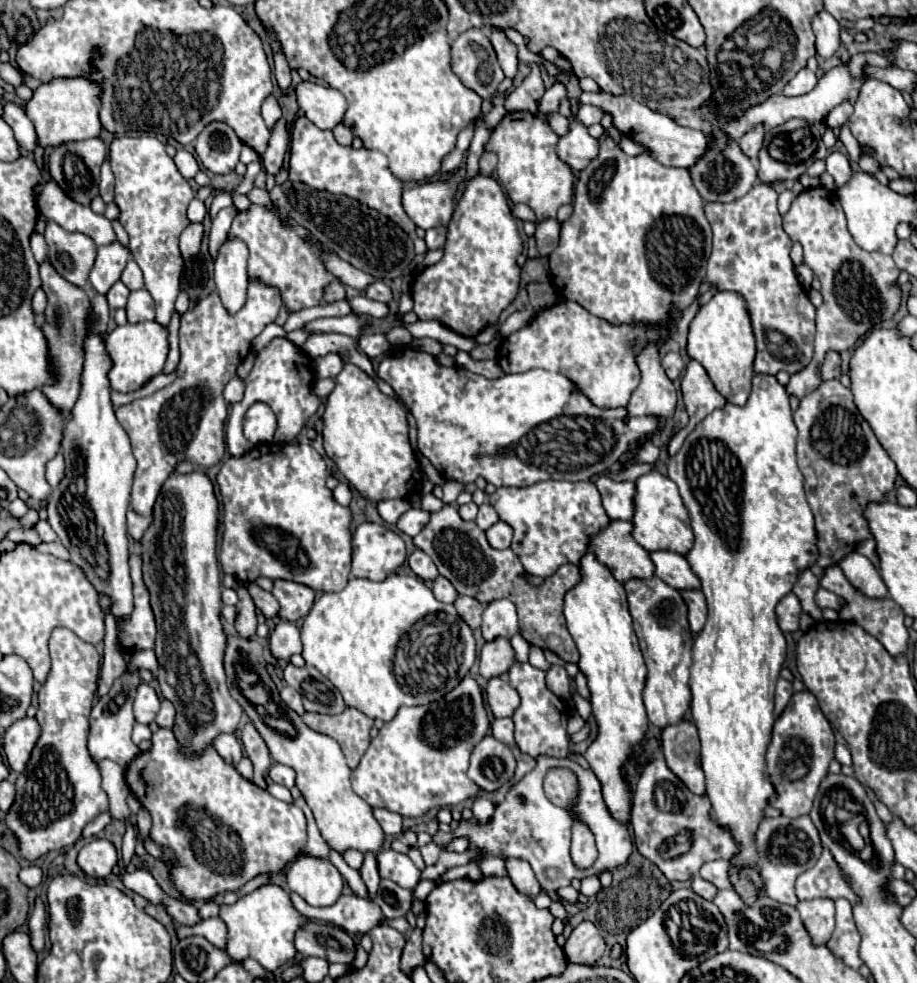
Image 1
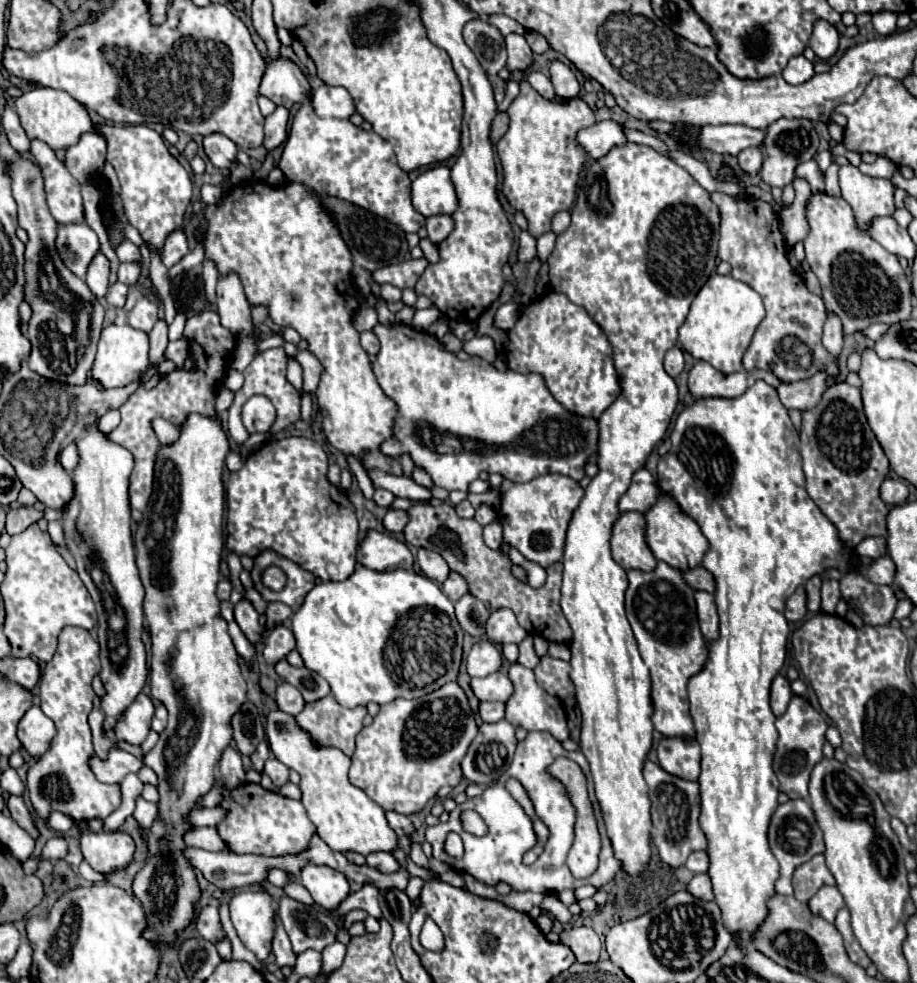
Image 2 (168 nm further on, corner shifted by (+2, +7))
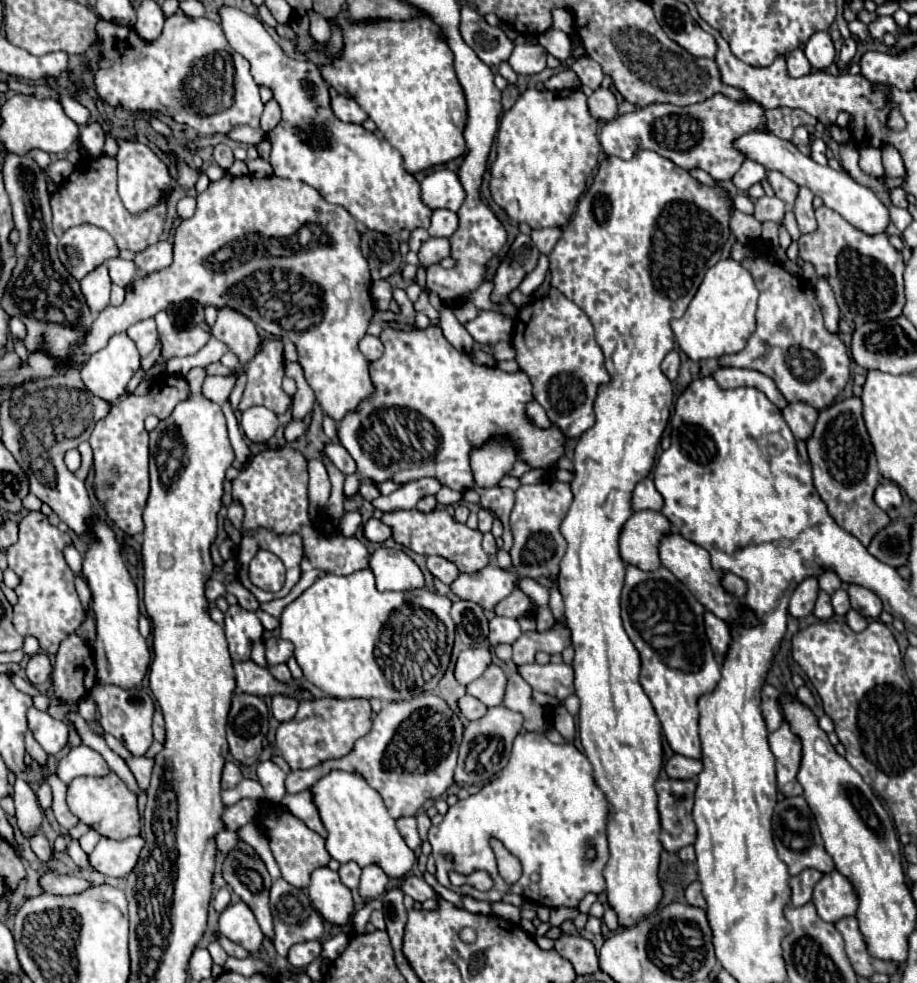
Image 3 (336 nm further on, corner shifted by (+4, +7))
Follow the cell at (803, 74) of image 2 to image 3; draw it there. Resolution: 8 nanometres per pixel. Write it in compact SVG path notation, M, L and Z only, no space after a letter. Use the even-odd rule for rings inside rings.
M795 48L795 50L789 54L787 68L789 68L789 74L791 74L791 76L805 76L805 74L811 72L811 64L809 64L809 60L805 58L805 54L803 54L801 48Z

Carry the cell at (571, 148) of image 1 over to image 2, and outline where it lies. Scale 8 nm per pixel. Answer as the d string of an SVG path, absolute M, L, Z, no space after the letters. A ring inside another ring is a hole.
M605 120L605 122L579 130L575 136L575 142L577 142L577 146L581 146L581 150L589 158L597 160L603 154L607 154L607 150L611 150L613 146L621 146L627 140L623 134L623 126L619 126L613 120Z

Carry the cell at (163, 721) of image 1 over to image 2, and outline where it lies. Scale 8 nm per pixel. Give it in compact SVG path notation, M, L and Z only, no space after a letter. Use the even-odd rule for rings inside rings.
M157 700L155 702L155 716L153 716L153 730L163 732L165 726L167 726L167 708Z

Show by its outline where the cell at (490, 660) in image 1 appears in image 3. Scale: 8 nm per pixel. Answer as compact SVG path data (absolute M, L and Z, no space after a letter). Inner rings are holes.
M467 648L459 654L455 664L455 680L463 686L477 680L491 662L491 652L487 648Z

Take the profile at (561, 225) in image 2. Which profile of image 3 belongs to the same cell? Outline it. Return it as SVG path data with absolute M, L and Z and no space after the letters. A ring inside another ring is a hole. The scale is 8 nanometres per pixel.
M541 228L541 230L531 232L531 240L535 242L541 254L549 254L559 236L561 236L561 228Z

